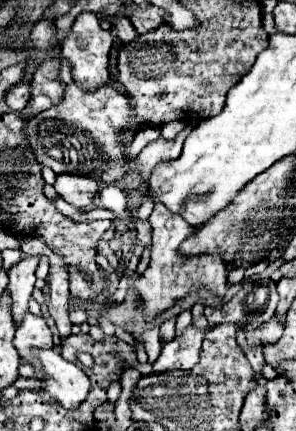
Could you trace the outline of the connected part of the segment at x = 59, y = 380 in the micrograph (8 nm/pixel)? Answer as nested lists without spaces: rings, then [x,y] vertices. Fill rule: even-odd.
[[[34,348],[32,354],[40,360],[40,372],[44,374],[42,390],[58,400],[64,408],[78,408],[90,390],[90,380],[84,370],[64,360],[52,348]]]

